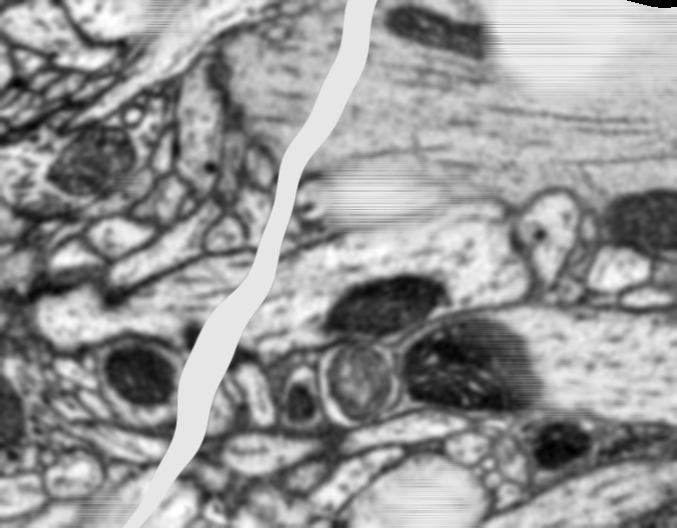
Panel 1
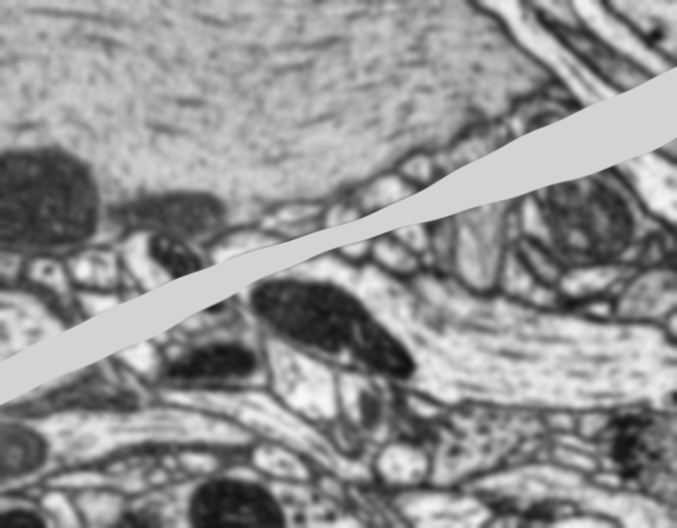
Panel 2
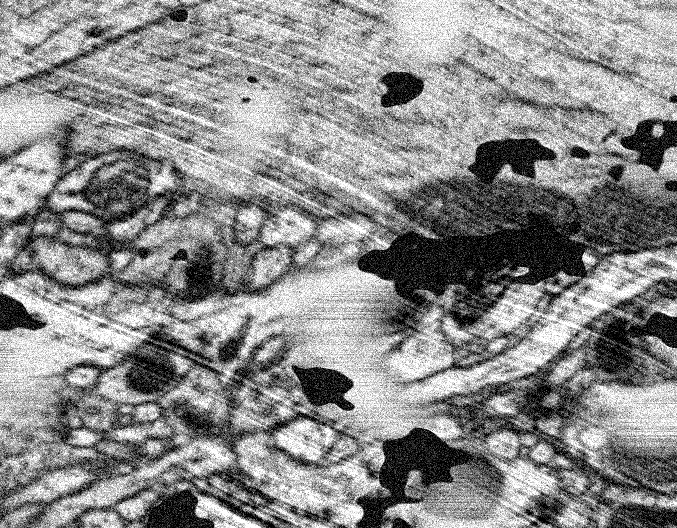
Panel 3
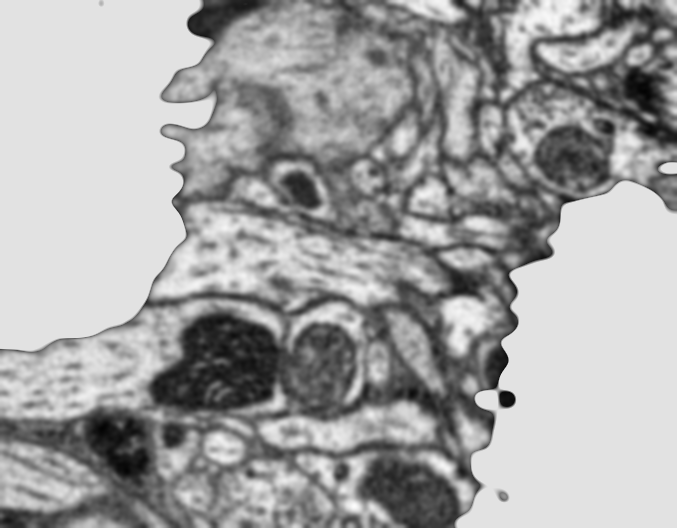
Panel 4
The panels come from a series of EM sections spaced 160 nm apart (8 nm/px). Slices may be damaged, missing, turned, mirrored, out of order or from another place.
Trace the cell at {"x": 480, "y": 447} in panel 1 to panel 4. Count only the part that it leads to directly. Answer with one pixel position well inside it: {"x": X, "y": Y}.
{"x": 225, "y": 448}

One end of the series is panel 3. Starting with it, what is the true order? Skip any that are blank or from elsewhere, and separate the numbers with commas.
3, 2, 1, 4

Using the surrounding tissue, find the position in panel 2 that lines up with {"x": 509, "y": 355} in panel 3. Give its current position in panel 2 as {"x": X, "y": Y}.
{"x": 189, "y": 370}

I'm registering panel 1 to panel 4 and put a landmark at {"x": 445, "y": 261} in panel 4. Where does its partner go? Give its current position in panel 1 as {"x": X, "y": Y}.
{"x": 201, "y": 272}

